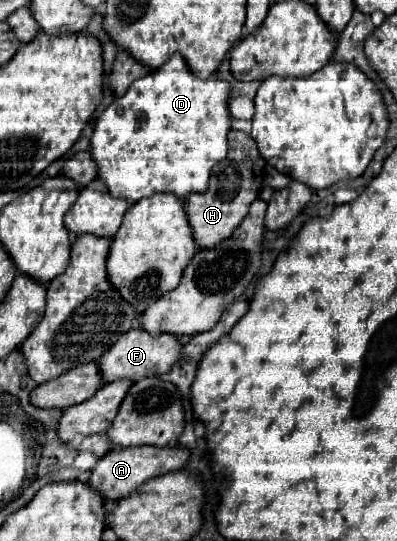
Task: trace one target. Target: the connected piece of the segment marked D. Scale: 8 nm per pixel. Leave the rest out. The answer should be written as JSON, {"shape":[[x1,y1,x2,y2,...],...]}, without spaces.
{"shape":[[179,53,157,71,133,81,123,97,117,97,95,121,91,135,91,157,97,163,97,177,105,183,111,197,121,197,129,205,155,193,173,193,185,199,189,193,203,193,207,189,211,167,227,157,229,125,229,83,219,79,199,79,191,75,187,63]]}

